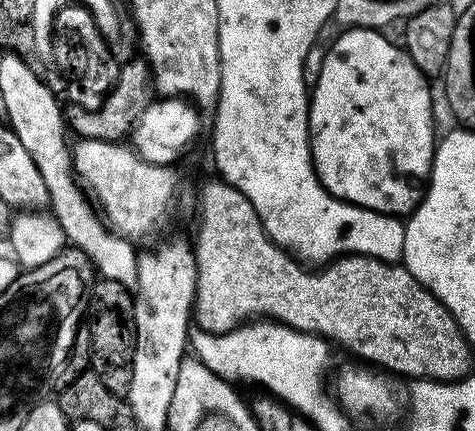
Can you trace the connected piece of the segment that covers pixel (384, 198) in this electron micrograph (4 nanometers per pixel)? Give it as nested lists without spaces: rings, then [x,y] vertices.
[[[350,27],[342,30],[342,35],[334,41],[333,44],[328,44],[325,60],[323,61],[323,73],[319,73],[319,81],[311,89],[311,98],[309,100],[309,151],[313,154],[313,168],[317,170],[317,176],[319,181],[326,187],[329,192],[336,197],[341,199],[344,203],[353,203],[356,207],[366,207],[369,211],[378,211],[384,215],[396,215],[398,217],[405,217],[412,212],[413,208],[417,206],[421,201],[421,196],[427,186],[427,180],[429,178],[429,171],[433,168],[433,152],[435,150],[435,136],[433,134],[432,125],[432,93],[430,91],[430,80],[427,78],[422,71],[415,65],[415,61],[411,61],[411,57],[406,53],[404,46],[392,43],[391,40],[377,29],[370,29],[368,27]]]

